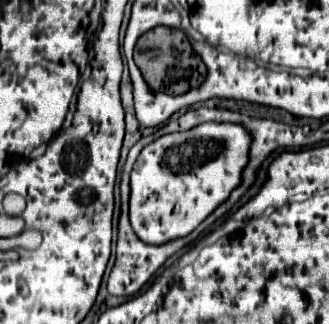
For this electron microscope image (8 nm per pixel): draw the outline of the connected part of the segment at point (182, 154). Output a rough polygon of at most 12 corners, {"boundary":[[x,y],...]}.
{"boundary":[[200,124],[148,144],[130,224],[190,234],[240,184],[250,136]]}

